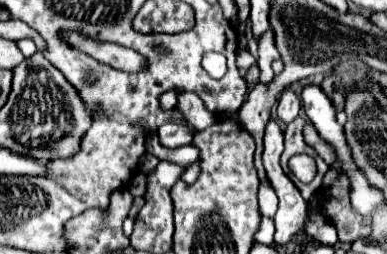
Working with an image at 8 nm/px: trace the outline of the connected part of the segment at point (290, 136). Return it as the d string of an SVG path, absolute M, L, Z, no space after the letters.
M295 118L295 122L287 124L287 128L285 128L285 150L283 150L283 156L281 156L281 168L283 168L285 174L291 172L289 166L287 166L291 156L303 152L303 154L309 154L309 156L315 158L315 150L311 146L307 146L305 140L303 140L303 126L305 126L305 120Z

